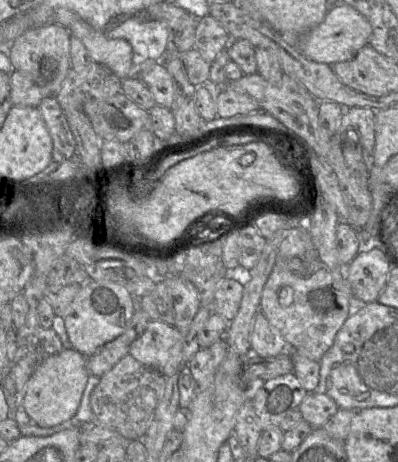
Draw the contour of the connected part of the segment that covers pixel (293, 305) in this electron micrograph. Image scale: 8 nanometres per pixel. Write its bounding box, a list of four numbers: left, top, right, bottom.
[260,249,367,361]

